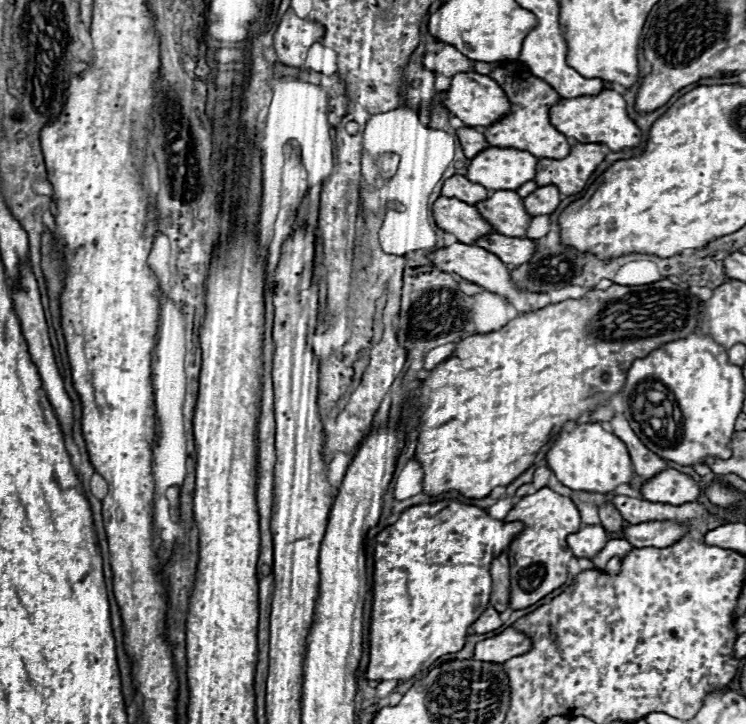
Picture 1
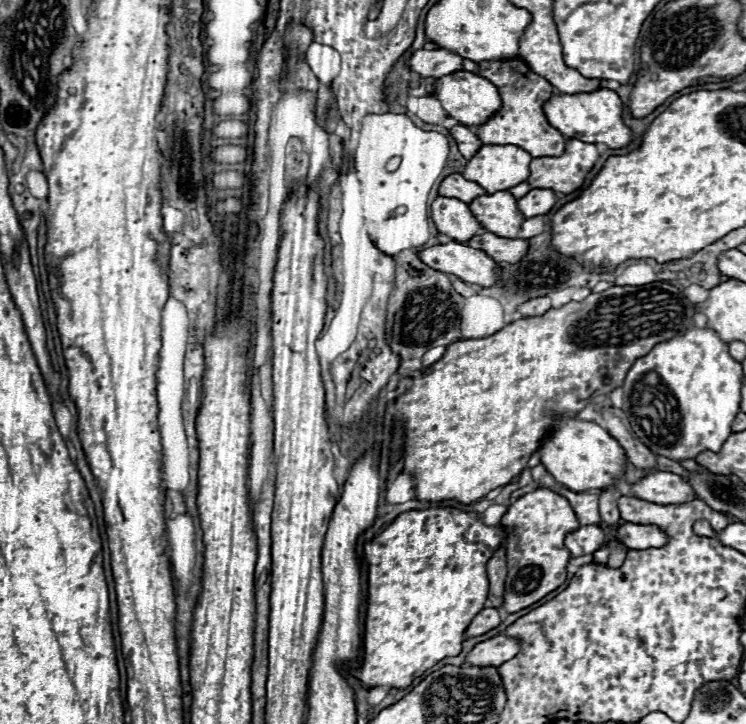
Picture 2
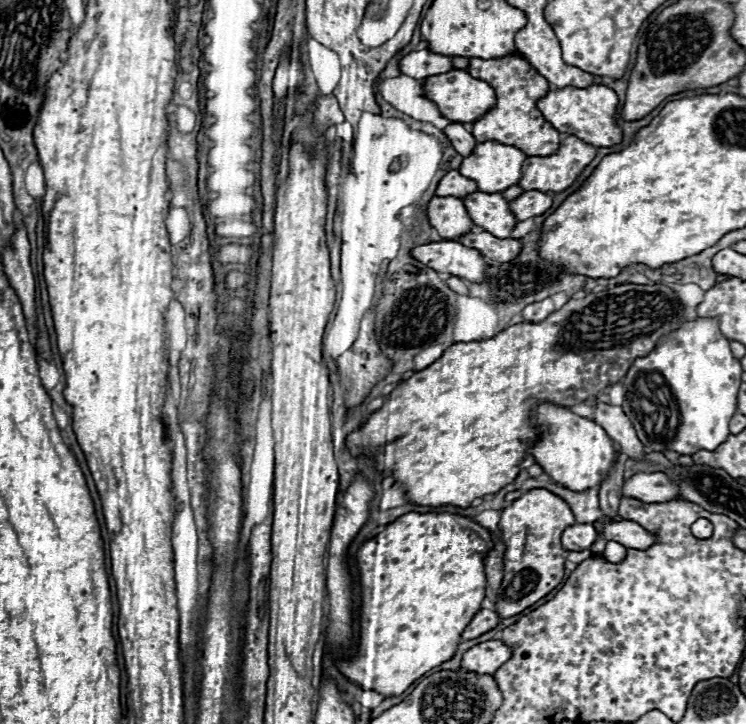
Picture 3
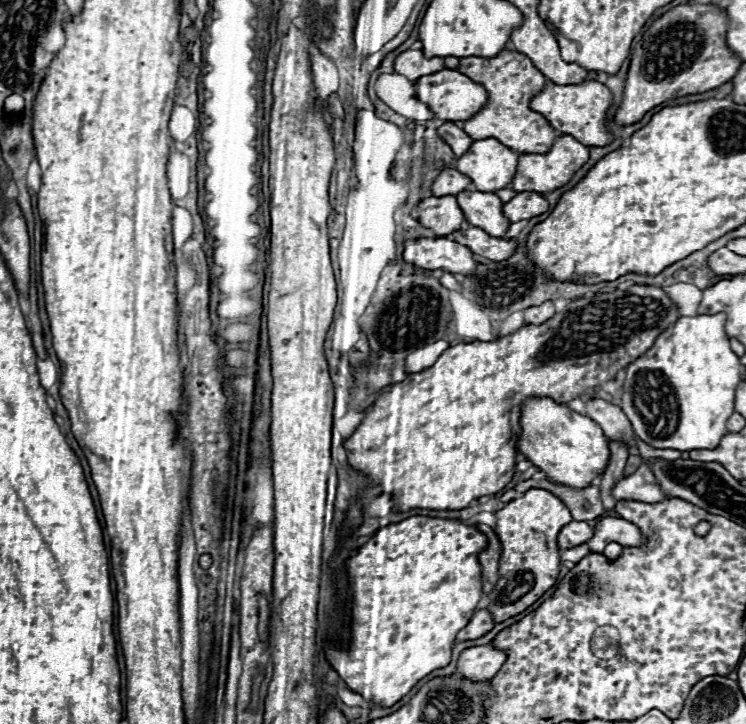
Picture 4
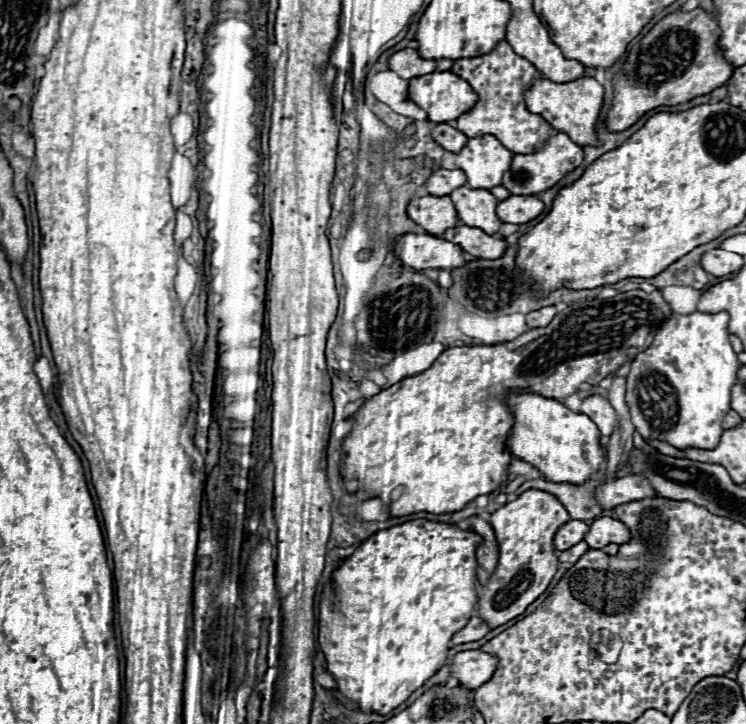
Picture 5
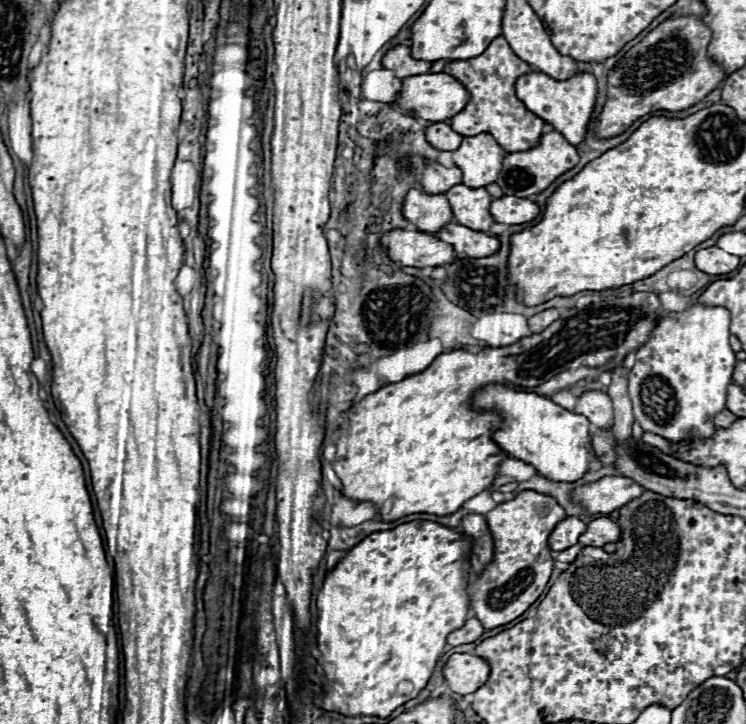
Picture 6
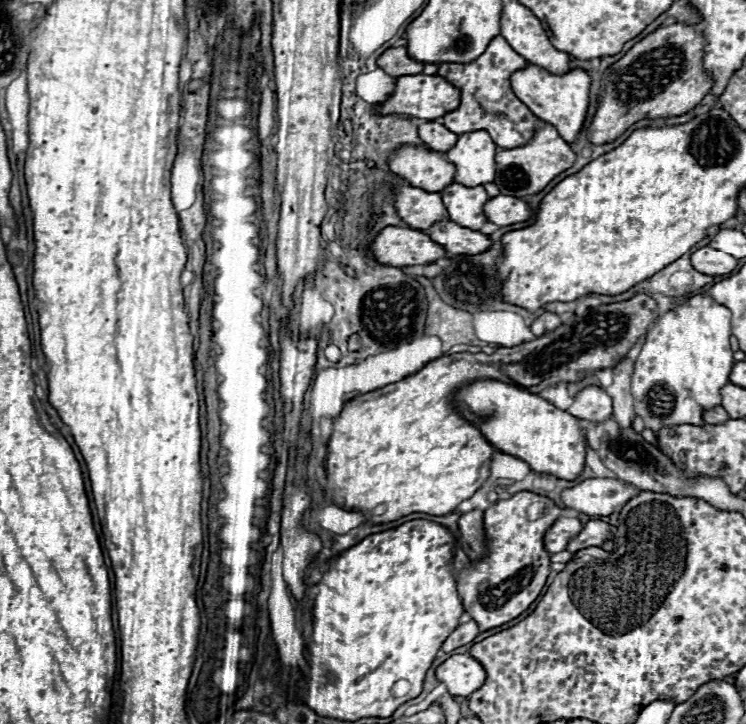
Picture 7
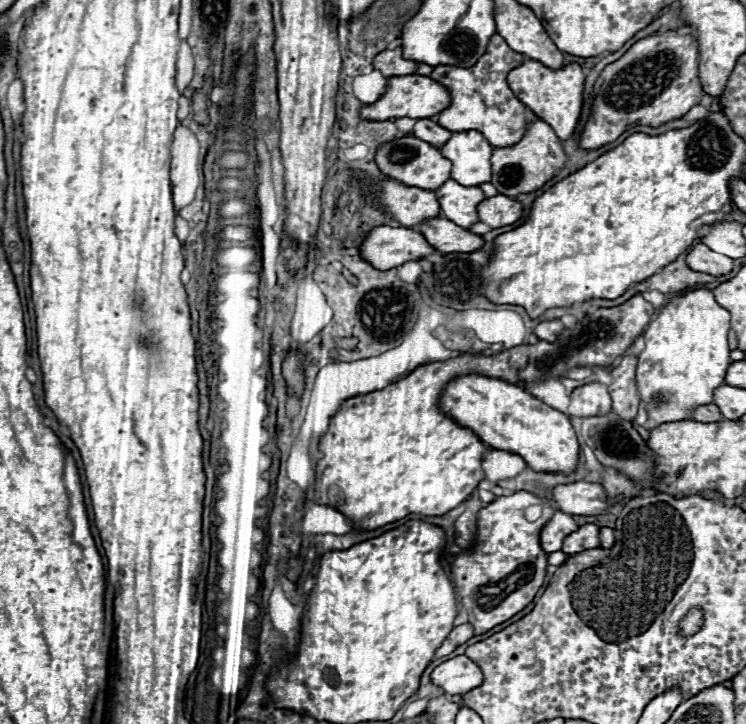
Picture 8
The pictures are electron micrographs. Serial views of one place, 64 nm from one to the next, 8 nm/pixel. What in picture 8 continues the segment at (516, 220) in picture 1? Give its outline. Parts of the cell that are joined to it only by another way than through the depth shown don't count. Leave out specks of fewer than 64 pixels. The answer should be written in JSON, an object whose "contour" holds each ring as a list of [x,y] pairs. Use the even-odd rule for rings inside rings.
{"contour":[[[446,180],[434,192],[440,202],[442,218],[462,228],[470,228],[474,222],[478,222],[476,206],[484,200],[484,194],[478,186],[460,186],[458,182]]]}

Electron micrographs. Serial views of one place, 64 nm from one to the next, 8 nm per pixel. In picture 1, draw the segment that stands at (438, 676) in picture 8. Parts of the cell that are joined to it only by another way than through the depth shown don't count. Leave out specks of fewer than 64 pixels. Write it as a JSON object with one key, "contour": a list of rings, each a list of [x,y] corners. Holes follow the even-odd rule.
{"contour":[[[506,628],[502,634],[492,636],[484,642],[478,642],[472,658],[480,660],[480,662],[504,664],[506,660],[514,658],[516,654],[524,654],[530,648],[532,648],[532,642],[528,642],[528,638],[524,634],[520,634],[518,630]]]}

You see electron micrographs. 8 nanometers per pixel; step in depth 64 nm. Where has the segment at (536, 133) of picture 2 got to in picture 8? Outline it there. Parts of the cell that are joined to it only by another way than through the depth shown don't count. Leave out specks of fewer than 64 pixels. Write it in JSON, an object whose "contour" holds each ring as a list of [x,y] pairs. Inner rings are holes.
{"contour":[[[494,34],[490,38],[486,54],[480,58],[480,62],[476,62],[476,66],[472,66],[472,68],[436,66],[430,74],[430,78],[440,82],[442,86],[446,86],[450,92],[450,98],[452,98],[450,106],[434,118],[436,124],[444,126],[450,132],[478,130],[484,134],[484,138],[494,148],[514,146],[524,136],[524,130],[526,130],[526,124],[530,122],[530,118],[526,116],[526,106],[508,88],[506,76],[510,70],[520,66],[522,60],[524,60],[522,54],[516,54],[516,58],[514,58],[514,50],[504,42],[504,38]]]}

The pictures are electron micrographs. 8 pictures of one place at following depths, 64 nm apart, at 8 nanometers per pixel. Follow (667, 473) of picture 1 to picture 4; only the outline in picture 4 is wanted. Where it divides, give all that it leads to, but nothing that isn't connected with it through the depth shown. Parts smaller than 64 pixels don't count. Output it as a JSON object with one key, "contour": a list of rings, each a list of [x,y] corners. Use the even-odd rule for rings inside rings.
{"contour":[[[642,464],[634,474],[622,478],[612,488],[614,500],[640,500],[640,502],[660,502],[666,498],[666,494],[656,486],[656,478],[652,478],[652,472],[646,464]]]}

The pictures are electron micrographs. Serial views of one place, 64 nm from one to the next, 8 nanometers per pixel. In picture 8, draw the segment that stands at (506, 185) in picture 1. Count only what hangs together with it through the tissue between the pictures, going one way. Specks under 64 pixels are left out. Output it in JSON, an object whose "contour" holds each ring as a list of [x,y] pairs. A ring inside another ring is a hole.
{"contour":[[[476,130],[454,132],[452,138],[444,146],[440,146],[442,156],[452,162],[450,178],[462,186],[478,186],[490,182],[492,150],[494,148]]]}

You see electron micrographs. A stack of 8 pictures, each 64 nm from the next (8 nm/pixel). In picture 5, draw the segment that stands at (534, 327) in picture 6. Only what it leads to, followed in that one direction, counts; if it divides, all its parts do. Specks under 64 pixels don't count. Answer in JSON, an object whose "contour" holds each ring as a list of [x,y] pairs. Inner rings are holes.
{"contour":[[[546,306],[546,308],[540,308],[540,310],[536,310],[536,312],[530,312],[530,314],[526,316],[526,320],[528,320],[528,326],[530,326],[530,328],[540,328],[540,326],[548,326],[548,322],[552,322],[552,318],[554,318],[556,314],[558,314],[558,312],[556,312],[554,306]]]}

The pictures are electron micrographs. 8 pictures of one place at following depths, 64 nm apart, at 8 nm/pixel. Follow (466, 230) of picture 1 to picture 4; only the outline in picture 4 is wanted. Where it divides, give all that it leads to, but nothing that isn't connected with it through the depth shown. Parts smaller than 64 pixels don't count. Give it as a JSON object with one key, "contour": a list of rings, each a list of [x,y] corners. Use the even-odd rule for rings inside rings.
{"contour":[[[430,196],[420,200],[412,208],[412,218],[418,220],[424,228],[432,230],[436,236],[448,236],[464,222],[464,214],[458,208],[454,196]]]}

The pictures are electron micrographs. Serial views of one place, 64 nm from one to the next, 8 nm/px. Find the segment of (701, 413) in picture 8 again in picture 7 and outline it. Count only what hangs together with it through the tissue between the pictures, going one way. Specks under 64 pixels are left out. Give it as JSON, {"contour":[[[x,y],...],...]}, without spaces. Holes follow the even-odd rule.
{"contour":[[[716,406],[716,408],[710,408],[710,410],[704,410],[702,412],[702,420],[706,424],[720,424],[720,422],[726,422],[728,420],[728,414],[722,406]]]}

